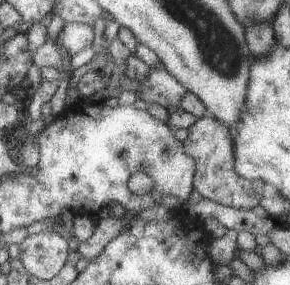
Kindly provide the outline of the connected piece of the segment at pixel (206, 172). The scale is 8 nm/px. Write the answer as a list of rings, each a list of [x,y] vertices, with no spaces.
[[[201,117],[195,124],[189,126],[184,149],[196,162],[193,188],[204,199],[226,207],[249,210],[255,208],[264,198],[264,181],[261,179],[249,180],[235,172],[235,168],[233,168],[233,135],[230,133],[230,127],[227,128],[214,117]]]

